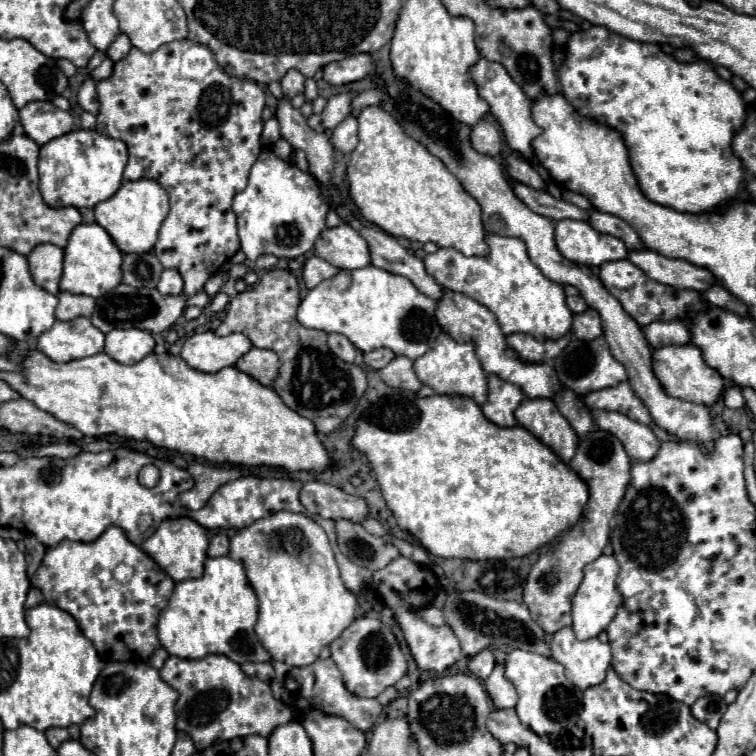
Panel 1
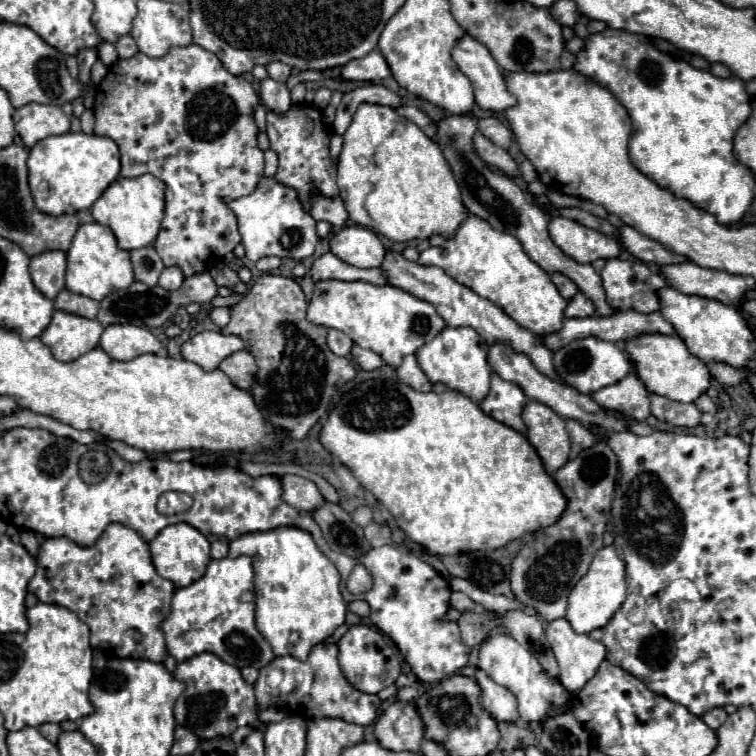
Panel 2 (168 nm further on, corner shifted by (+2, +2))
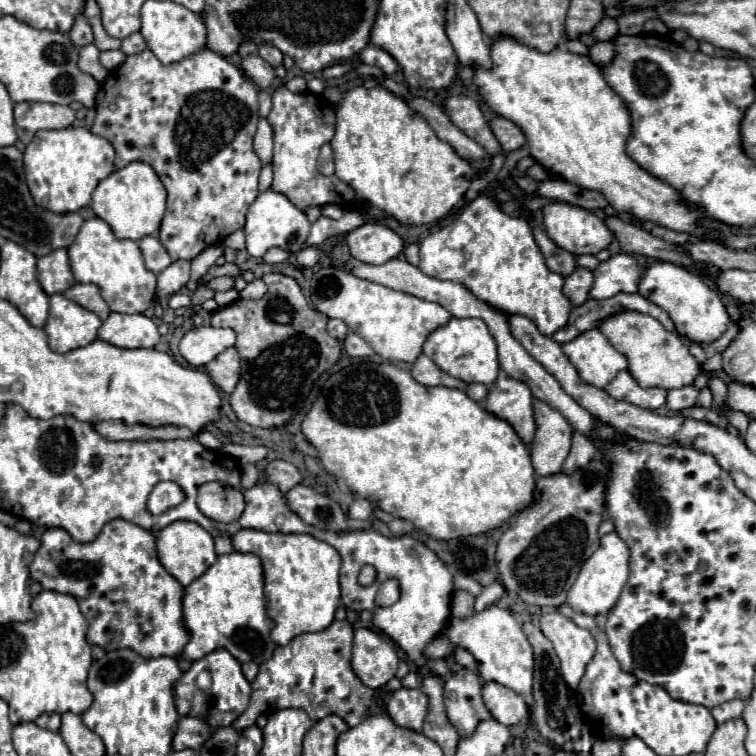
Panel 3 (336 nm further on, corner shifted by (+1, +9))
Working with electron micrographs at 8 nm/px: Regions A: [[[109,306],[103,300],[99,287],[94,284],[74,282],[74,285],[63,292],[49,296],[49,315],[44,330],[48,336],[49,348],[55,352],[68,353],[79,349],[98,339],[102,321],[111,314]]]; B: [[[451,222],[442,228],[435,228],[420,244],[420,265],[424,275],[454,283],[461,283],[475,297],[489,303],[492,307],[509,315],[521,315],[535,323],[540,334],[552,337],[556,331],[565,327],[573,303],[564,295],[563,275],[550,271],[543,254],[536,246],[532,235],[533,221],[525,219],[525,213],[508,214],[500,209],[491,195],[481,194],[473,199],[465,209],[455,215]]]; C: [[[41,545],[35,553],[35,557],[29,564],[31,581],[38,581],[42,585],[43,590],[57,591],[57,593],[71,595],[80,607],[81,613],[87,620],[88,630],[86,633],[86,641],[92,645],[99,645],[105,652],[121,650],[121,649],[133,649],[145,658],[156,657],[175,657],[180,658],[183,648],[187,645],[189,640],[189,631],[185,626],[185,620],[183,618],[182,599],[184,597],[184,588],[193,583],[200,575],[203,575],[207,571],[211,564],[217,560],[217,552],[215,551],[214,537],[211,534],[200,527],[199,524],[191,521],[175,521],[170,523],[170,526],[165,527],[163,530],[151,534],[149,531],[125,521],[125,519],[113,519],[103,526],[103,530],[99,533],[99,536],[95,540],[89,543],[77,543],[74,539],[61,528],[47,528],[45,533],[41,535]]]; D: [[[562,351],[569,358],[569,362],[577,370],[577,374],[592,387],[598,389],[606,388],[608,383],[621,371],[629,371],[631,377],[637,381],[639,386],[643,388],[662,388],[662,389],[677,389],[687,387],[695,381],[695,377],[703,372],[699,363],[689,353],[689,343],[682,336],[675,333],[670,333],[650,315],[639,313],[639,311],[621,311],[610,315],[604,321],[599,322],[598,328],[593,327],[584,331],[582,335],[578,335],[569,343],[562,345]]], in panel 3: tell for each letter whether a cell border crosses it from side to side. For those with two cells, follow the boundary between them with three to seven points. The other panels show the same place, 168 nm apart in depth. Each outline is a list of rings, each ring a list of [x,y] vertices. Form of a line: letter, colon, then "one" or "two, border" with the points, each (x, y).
A: two, border (62, 294), (94, 312), (101, 322)
B: one
C: two, border (155, 535), (155, 547), (160, 564), (183, 588)
D: two, border (598, 327), (598, 330), (626, 359), (626, 370)

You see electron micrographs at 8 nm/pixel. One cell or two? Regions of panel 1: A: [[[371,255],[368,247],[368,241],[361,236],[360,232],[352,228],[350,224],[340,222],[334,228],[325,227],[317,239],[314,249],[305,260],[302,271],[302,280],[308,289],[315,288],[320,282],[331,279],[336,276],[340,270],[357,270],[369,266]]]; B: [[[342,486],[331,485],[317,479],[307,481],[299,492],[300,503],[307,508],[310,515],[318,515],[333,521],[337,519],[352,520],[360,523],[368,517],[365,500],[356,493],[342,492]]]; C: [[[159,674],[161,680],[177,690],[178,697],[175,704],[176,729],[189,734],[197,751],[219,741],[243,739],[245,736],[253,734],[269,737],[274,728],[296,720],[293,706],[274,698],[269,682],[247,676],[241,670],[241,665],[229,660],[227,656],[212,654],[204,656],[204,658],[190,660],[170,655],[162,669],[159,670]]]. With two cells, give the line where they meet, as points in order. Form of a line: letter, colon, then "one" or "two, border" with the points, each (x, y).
A: two, border (312, 252), (326, 260), (340, 269)
B: one
C: one

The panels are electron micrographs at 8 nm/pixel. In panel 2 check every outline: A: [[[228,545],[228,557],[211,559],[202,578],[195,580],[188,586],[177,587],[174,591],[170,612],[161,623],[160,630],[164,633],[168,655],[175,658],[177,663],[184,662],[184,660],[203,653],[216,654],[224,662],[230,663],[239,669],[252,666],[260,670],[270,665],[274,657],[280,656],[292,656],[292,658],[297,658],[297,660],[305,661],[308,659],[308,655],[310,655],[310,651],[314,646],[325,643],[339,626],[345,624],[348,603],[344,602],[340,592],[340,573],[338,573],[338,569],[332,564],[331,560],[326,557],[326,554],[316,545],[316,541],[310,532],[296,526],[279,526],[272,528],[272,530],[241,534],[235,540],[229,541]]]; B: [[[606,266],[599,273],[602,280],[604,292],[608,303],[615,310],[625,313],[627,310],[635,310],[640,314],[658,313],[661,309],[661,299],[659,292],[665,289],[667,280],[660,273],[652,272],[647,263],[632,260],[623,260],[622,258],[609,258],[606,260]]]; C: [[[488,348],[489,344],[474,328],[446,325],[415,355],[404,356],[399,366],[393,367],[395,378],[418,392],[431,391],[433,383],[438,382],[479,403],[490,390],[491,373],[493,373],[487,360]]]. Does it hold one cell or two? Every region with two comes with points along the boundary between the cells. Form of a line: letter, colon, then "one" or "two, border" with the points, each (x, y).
A: two, border (228, 557), (243, 554), (251, 560), (255, 601), (254, 625), (275, 656)
B: one
C: two, border (415, 355), (417, 365), (432, 383)

